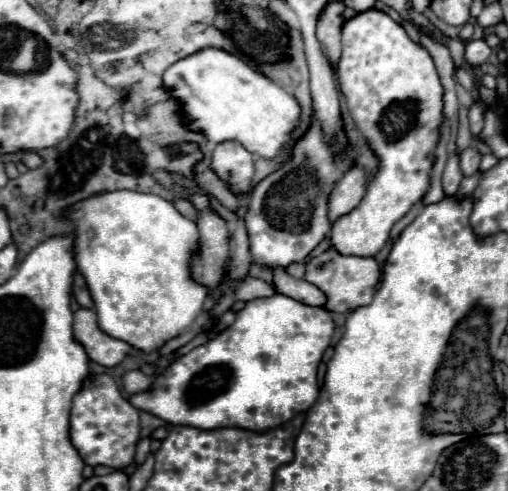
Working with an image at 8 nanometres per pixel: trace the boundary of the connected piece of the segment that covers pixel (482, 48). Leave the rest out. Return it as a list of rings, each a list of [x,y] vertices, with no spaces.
[[[477,39],[477,41],[467,43],[465,59],[467,59],[471,65],[475,65],[475,67],[477,67],[477,65],[483,65],[489,55],[491,55],[491,47],[487,45],[485,39]]]

